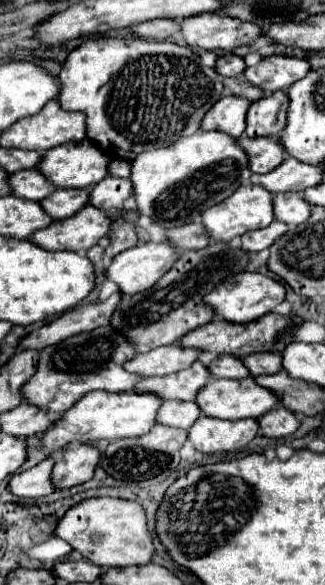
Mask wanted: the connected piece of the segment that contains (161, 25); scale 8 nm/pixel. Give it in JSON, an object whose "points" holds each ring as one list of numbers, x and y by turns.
{"points":[[149,20,149,22,137,24,135,28,131,28,131,32,147,40,167,40,169,36,181,32,181,24,175,20]]}

